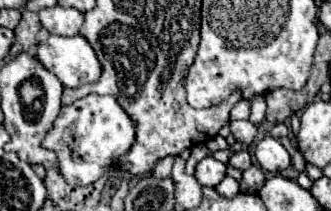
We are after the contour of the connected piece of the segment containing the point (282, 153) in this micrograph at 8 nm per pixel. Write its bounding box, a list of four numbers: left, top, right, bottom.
[256,136,292,174]

